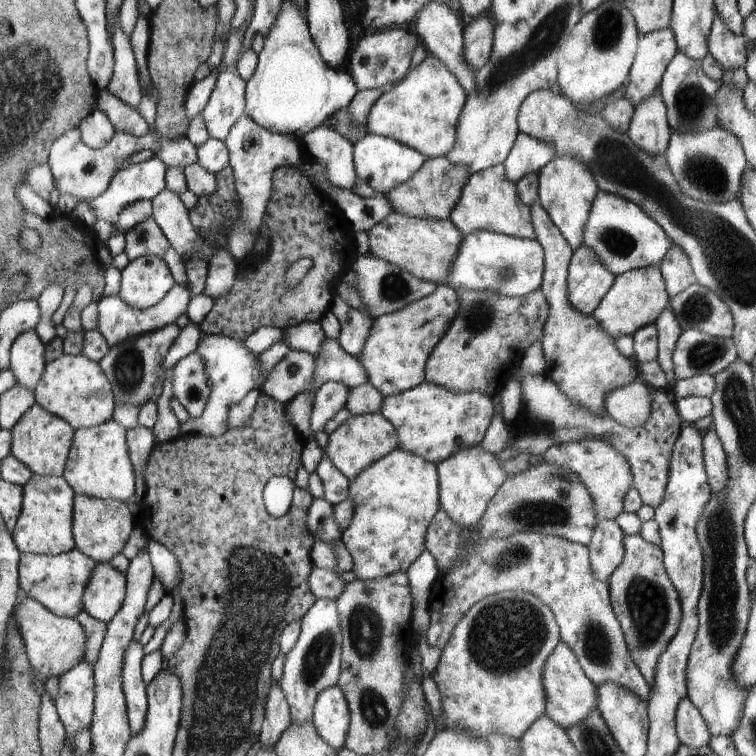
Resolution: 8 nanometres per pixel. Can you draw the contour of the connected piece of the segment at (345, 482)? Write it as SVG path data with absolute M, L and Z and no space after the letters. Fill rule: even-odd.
M323 453L315 473L322 481L323 498L328 503L336 504L348 499L349 480L330 462L326 453Z

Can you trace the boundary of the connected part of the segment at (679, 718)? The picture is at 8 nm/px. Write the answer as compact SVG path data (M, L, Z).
M687 696L676 707L675 731L681 744L685 744L690 748L707 745L710 737L712 737L700 711Z

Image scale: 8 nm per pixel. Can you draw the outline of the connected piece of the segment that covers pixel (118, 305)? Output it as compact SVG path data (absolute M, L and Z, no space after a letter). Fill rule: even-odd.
M175 284L172 290L165 297L153 307L141 311L140 309L131 307L126 304L120 295L113 295L112 297L104 297L97 302L98 309L98 328L97 331L102 334L106 339L109 348L120 344L124 340L128 340L130 337L139 337L145 333L153 333L155 329L160 330L162 327L175 324L176 320L186 314L188 308L188 302L190 302L191 296L187 287Z

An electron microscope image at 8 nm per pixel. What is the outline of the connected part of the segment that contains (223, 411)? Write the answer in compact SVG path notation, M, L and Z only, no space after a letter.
M218 334L202 336L196 352L204 361L211 395L202 416L200 418L190 417L186 424L180 425L180 431L184 434L198 434L218 438L228 431L230 409L242 402L252 389L260 388L263 382L272 374L273 370L270 370L267 376L264 377L259 368L259 357L248 352L244 348L243 342L234 340L232 337Z

